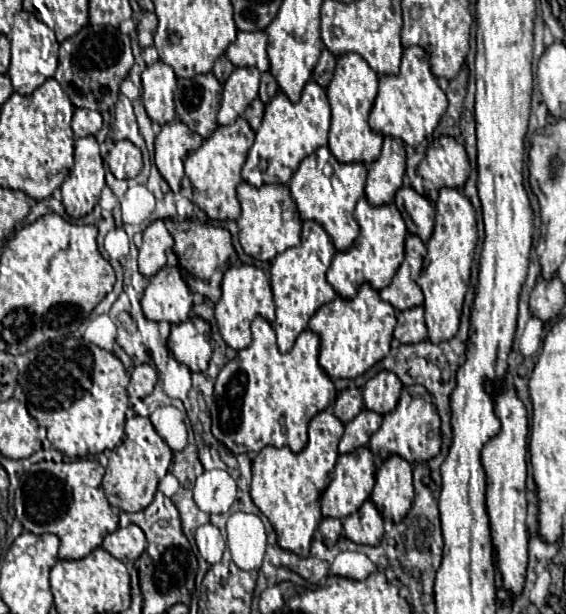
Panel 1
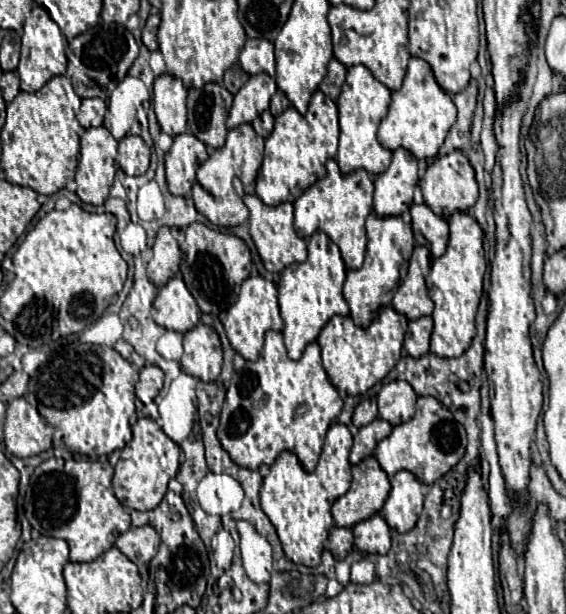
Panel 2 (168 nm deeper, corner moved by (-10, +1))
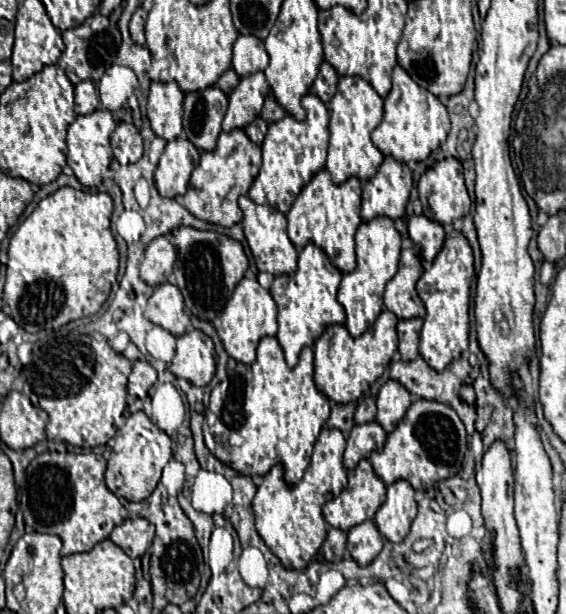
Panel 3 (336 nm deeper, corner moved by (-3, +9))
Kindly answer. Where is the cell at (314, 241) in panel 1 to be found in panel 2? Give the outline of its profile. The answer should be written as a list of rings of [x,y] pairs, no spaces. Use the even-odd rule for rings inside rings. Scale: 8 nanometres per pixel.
[[[315,232],[309,238],[307,250],[309,250],[309,258],[305,262],[289,264],[281,272],[281,280],[279,280],[279,308],[281,308],[281,318],[285,322],[283,336],[285,336],[287,354],[293,360],[299,360],[305,346],[317,340],[321,328],[327,324],[331,316],[349,314],[349,306],[341,294],[345,282],[345,264],[337,244],[325,232]]]

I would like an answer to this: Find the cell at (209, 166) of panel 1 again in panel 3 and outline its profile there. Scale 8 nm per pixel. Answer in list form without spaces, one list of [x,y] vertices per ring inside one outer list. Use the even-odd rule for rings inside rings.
[[[234,130],[230,134],[222,132],[218,138],[218,146],[214,152],[204,152],[200,158],[200,164],[192,172],[192,188],[198,190],[200,200],[186,200],[182,198],[182,204],[192,212],[196,218],[218,224],[224,228],[230,228],[242,220],[242,212],[238,208],[240,194],[248,194],[250,184],[254,182],[254,176],[258,174],[262,164],[261,147],[256,146],[244,130]]]

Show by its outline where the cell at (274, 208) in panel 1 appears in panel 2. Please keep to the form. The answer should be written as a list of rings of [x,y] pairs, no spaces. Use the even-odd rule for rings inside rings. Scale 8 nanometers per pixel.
[[[243,192],[243,202],[249,208],[249,232],[255,242],[255,248],[269,272],[281,272],[293,262],[303,262],[307,258],[307,242],[293,228],[293,204],[283,202],[277,206],[263,204],[255,194]]]

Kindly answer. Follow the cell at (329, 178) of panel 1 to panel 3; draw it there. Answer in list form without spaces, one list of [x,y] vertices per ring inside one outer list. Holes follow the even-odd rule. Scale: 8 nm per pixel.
[[[320,170],[310,184],[302,188],[298,198],[294,200],[286,220],[288,220],[288,236],[296,248],[304,248],[308,242],[316,244],[326,252],[332,264],[344,274],[356,268],[354,256],[354,234],[356,228],[362,224],[360,218],[360,180],[350,178],[344,184],[332,184],[330,172]]]

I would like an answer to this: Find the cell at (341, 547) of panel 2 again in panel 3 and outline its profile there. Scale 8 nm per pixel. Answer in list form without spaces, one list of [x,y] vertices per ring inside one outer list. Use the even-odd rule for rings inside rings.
[[[330,528],[324,548],[322,548],[322,554],[330,562],[340,562],[344,558],[344,552],[346,552],[346,532]]]

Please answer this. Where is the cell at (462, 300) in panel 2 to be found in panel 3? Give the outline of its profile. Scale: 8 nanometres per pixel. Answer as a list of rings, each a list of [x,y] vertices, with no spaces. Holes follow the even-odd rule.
[[[452,232],[440,254],[434,262],[424,270],[418,280],[418,296],[426,308],[422,338],[420,338],[420,356],[428,362],[430,368],[442,372],[452,360],[460,358],[460,354],[468,348],[468,330],[470,330],[470,282],[474,278],[474,258],[468,240],[462,234]]]

